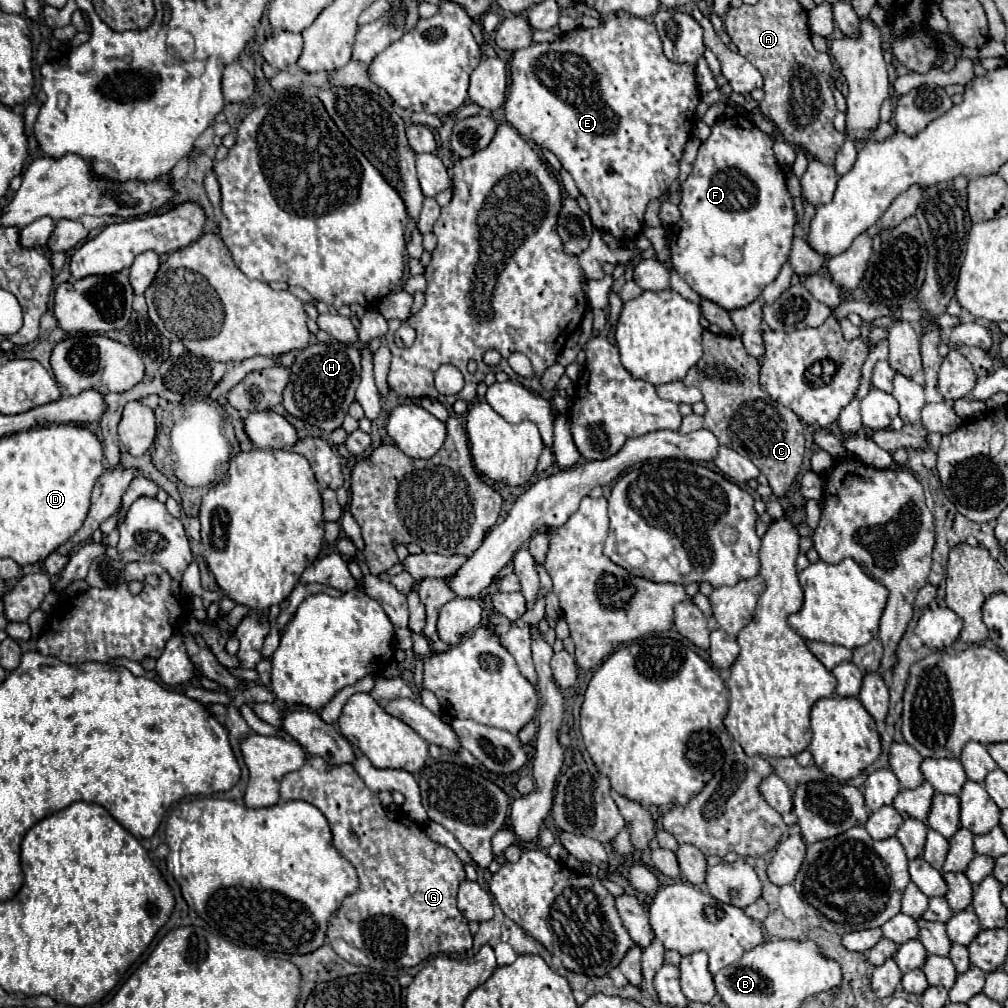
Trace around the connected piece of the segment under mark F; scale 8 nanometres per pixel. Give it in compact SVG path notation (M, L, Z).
M734 117L734 119L728 119L728 121L718 121L712 125L712 135L700 145L698 149L698 157L694 161L694 167L692 167L692 173L688 175L688 179L682 183L682 201L680 201L680 211L682 211L682 217L680 221L672 227L672 239L670 239L670 251L672 251L672 263L674 263L674 269L678 271L678 275L704 299L732 311L732 309L740 309L744 305L750 305L754 299L760 297L762 289L772 283L778 273L780 273L780 267L788 261L788 253L790 253L790 245L792 245L792 233L794 233L794 225L796 225L796 211L794 211L794 205L792 205L792 195L788 193L786 189L786 181L784 181L784 173L774 157L774 151L772 151L772 139L762 133L758 127L752 125L750 119L746 117Z

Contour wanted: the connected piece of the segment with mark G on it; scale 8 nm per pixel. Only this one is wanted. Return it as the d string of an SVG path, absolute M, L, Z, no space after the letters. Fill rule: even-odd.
M308 757L304 767L288 773L280 783L280 799L292 801L302 799L318 807L326 819L330 821L334 845L336 849L352 861L358 871L360 889L346 897L340 909L332 915L328 933L342 937L348 945L360 949L368 959L374 961L376 969L400 969L414 967L422 963L426 957L436 953L466 953L472 949L472 935L468 929L468 921L456 907L456 893L460 881L466 879L464 863L458 861L456 853L448 847L432 841L426 831L414 825L412 819L394 817L380 805L376 793L372 793L360 775L352 769L352 765L330 767L322 757ZM348 911L358 911L360 921L350 921Z

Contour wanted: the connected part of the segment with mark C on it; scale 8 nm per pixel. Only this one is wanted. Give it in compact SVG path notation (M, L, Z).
M704 331L702 345L704 345L702 359L686 373L686 377L682 381L686 385L698 387L704 395L704 403L708 407L708 411L704 415L704 427L710 429L718 437L720 445L730 447L736 453L748 457L752 463L756 463L760 473L768 477L768 483L770 483L774 495L782 497L788 491L788 487L792 485L792 481L802 465L802 457L804 457L802 421L798 419L798 415L794 411L778 409L778 403L774 403L774 399L764 389L760 389L760 383L758 383L760 369L744 369L744 353L738 353L736 341L730 341L730 335L714 335L710 331Z

